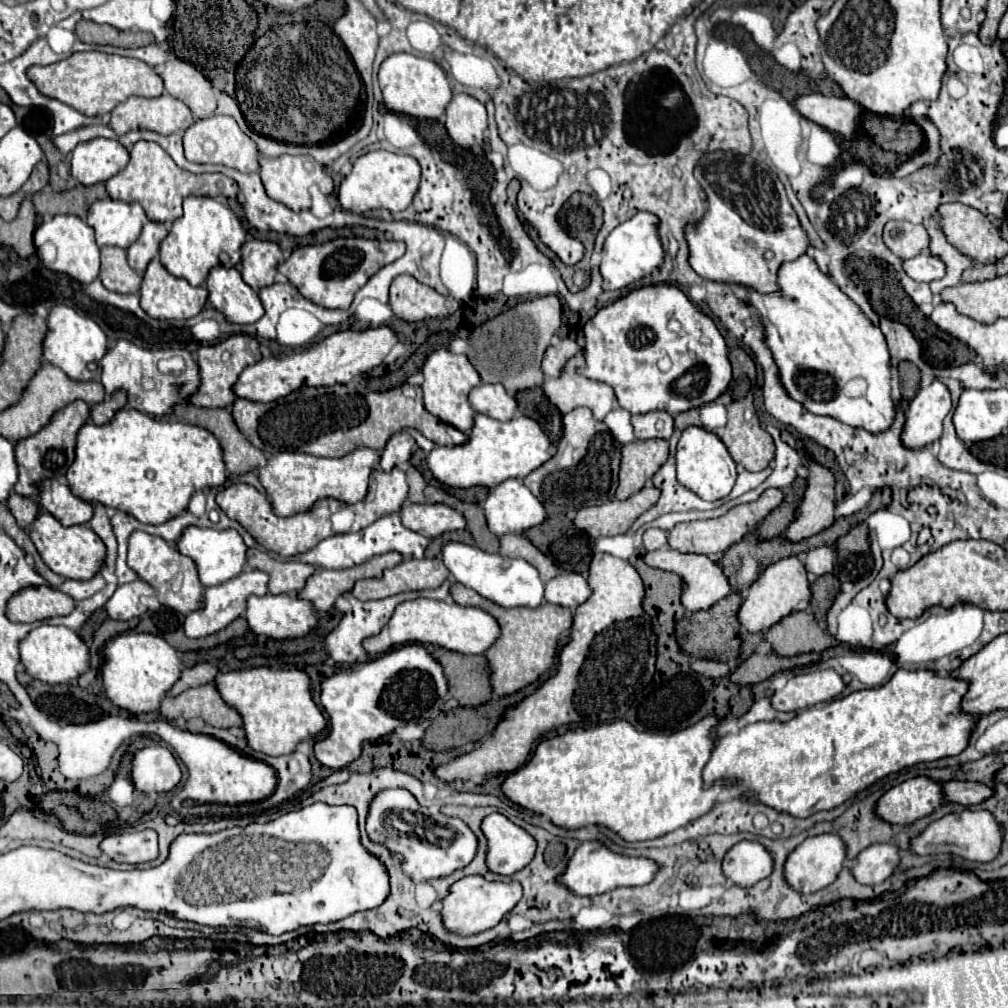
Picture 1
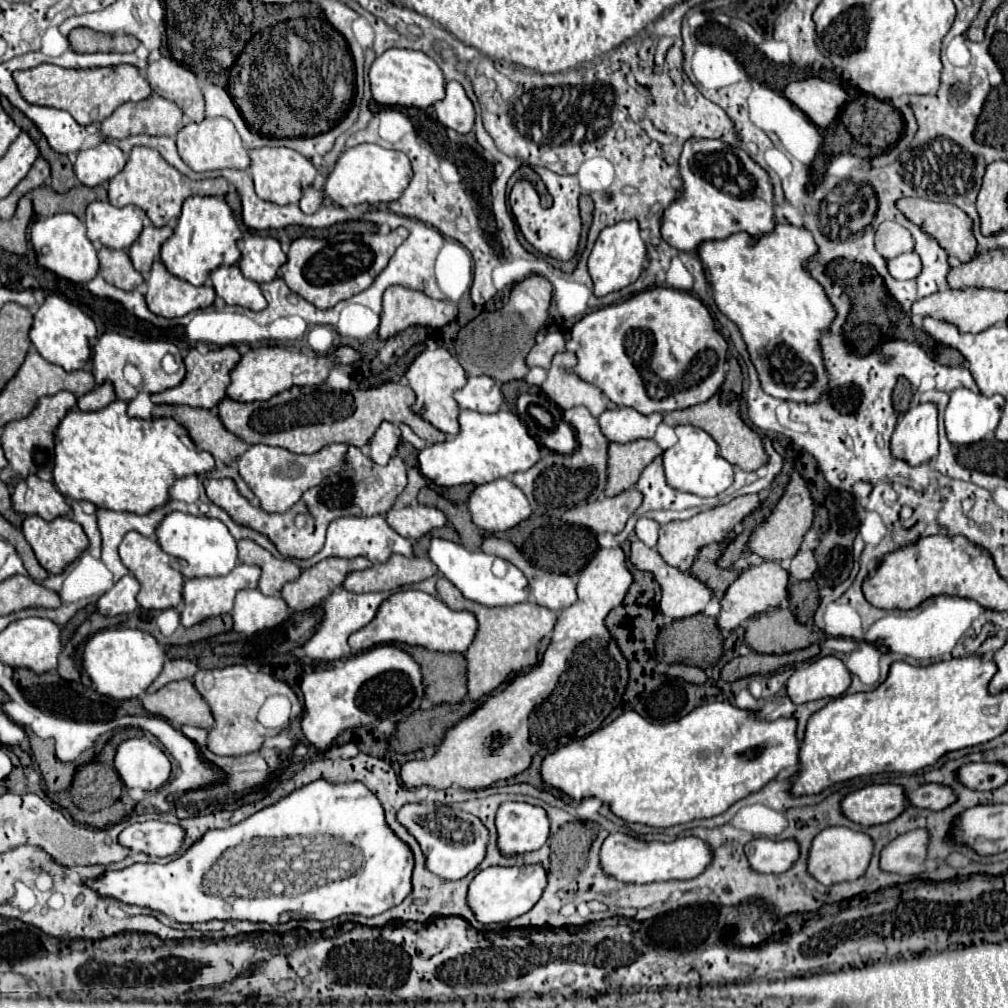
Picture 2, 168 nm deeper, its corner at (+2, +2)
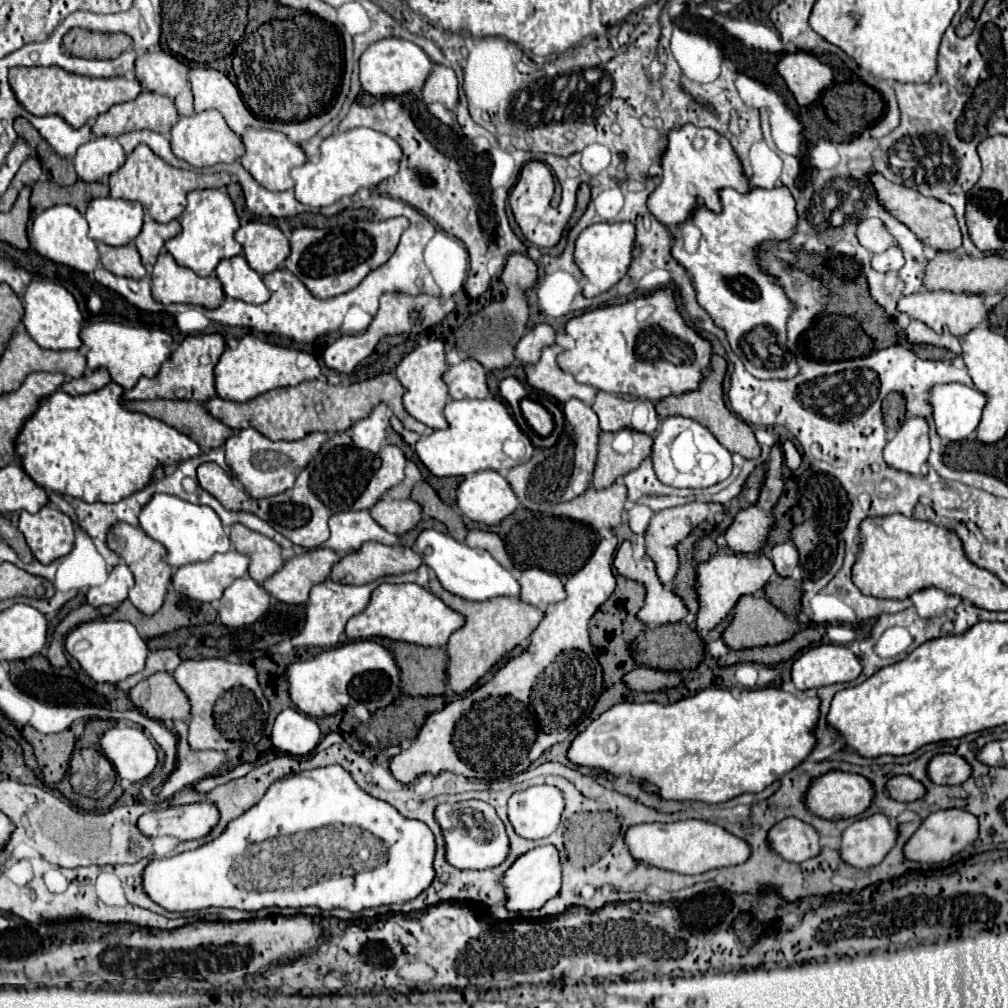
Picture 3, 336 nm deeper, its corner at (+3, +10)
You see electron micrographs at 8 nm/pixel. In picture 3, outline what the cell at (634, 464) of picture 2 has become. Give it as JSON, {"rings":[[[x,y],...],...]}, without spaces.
{"rings":[[[632,431],[632,437],[634,437],[634,447],[628,453],[616,453],[612,447],[614,433],[602,433],[600,435],[598,461],[596,461],[592,487],[596,487],[596,489],[610,487],[620,477],[624,477],[626,473],[640,467],[640,463],[652,453],[654,439],[650,435],[640,433],[640,431]]]}

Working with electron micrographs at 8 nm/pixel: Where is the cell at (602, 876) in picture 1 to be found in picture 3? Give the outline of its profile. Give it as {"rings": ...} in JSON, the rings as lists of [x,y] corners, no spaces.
{"rings":[[[678,821],[678,823],[648,823],[648,825],[634,825],[628,827],[624,833],[624,843],[634,861],[644,865],[654,865],[658,869],[676,871],[684,875],[704,873],[716,867],[730,867],[744,863],[750,855],[748,845],[734,837],[732,833],[724,831],[720,825],[706,823],[706,821]]]}

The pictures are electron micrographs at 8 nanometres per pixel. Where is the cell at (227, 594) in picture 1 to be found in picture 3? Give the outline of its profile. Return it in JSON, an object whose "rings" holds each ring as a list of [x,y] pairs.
{"rings":[[[232,549],[224,555],[214,555],[210,561],[178,567],[172,575],[172,585],[178,593],[190,599],[212,603],[220,599],[228,583],[248,573],[248,565],[248,555]]]}

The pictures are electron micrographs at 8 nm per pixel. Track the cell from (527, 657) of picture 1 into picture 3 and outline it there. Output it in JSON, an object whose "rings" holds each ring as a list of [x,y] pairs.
{"rings":[[[434,577],[430,581],[430,591],[442,599],[448,607],[462,613],[466,623],[462,629],[450,635],[448,641],[448,687],[454,693],[464,693],[474,687],[474,683],[484,677],[500,659],[504,659],[516,645],[532,635],[538,623],[544,619],[544,611],[540,607],[532,607],[524,603],[520,597],[494,597],[488,601],[468,601],[458,595],[446,591],[440,581]]]}

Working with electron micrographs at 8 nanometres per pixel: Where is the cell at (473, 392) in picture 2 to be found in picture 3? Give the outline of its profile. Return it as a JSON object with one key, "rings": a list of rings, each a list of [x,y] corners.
{"rings":[[[464,359],[458,365],[452,365],[444,373],[444,381],[446,381],[448,389],[450,389],[452,399],[486,399],[486,397],[490,397],[486,377],[488,377],[488,371],[474,359]]]}

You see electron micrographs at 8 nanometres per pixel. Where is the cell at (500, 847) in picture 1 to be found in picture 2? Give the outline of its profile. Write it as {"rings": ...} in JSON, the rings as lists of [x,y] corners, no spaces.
{"rings":[[[507,801],[497,811],[497,831],[503,855],[537,851],[549,837],[549,817],[543,807]]]}

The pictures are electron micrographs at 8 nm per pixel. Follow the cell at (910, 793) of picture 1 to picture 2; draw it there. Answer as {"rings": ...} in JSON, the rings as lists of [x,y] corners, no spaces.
{"rings":[[[867,785],[841,799],[841,813],[859,825],[893,821],[905,809],[905,793],[899,785]]]}

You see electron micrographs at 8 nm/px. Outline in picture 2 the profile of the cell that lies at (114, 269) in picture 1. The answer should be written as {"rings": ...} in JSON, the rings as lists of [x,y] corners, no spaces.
{"rings":[[[101,247],[99,249],[99,261],[101,261],[101,275],[107,283],[123,289],[133,291],[143,283],[143,277],[139,271],[135,271],[129,255],[125,251],[115,251]]]}

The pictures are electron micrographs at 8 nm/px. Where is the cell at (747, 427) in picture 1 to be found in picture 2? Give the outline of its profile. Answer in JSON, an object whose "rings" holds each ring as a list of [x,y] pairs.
{"rings":[[[731,359],[723,387],[709,401],[699,403],[699,405],[689,407],[689,409],[669,411],[669,413],[663,415],[663,423],[669,425],[669,427],[689,423],[689,425],[695,425],[695,427],[707,431],[715,439],[715,443],[719,445],[719,453],[721,453],[723,459],[727,459],[731,465],[741,467],[743,471],[757,471],[761,465],[767,463],[767,453],[761,445],[761,437],[741,421],[741,417],[739,417],[739,397],[741,397],[741,369],[739,369],[737,361]]]}

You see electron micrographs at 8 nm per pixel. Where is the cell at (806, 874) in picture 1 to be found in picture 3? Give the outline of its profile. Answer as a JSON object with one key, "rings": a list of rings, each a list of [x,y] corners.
{"rings":[[[872,815],[866,819],[858,819],[850,827],[844,829],[838,851],[844,863],[856,869],[868,869],[868,867],[878,865],[880,859],[884,859],[884,855],[892,849],[894,841],[896,841],[896,829],[890,827],[890,819],[884,815]]]}

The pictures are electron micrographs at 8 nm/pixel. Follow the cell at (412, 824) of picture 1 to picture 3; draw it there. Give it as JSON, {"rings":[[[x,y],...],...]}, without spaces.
{"rings":[[[484,801],[440,803],[434,819],[442,829],[446,843],[446,861],[456,869],[488,869],[500,865],[508,855],[508,837],[494,807]]]}

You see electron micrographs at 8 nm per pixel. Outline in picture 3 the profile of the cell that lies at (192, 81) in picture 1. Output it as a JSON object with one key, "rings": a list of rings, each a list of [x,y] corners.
{"rings":[[[164,51],[144,53],[136,59],[136,77],[142,89],[170,97],[182,117],[194,113],[194,95],[188,83],[188,69],[172,55]]]}

